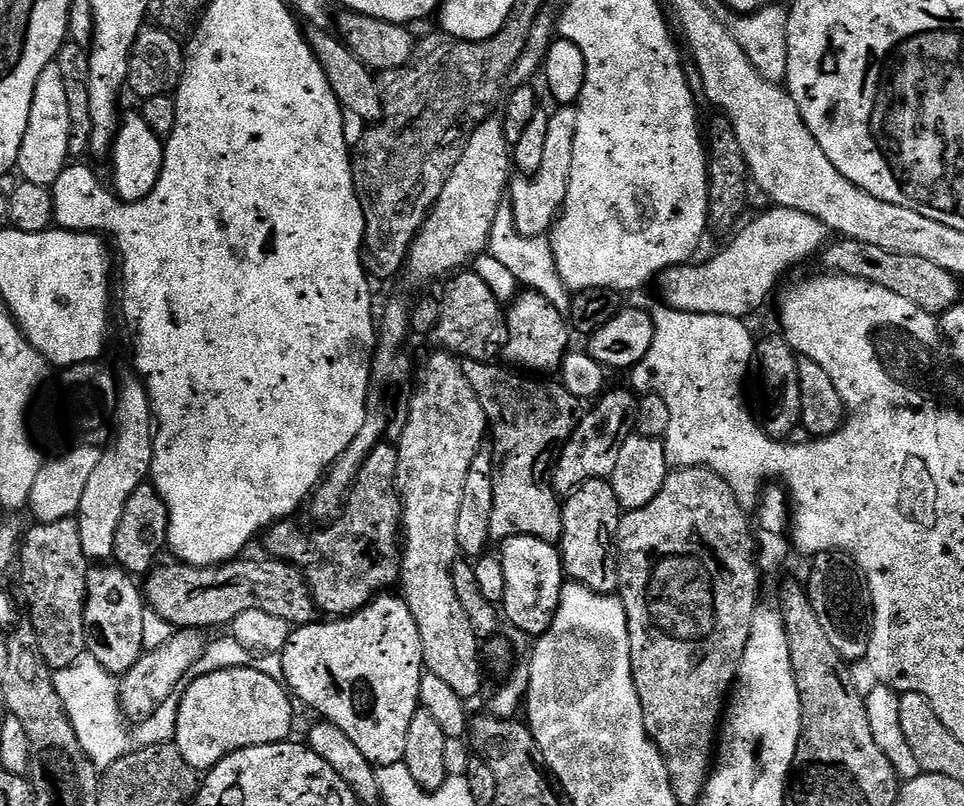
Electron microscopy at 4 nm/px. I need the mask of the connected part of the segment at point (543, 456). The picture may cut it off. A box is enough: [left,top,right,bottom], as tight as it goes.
[462,359,582,545]

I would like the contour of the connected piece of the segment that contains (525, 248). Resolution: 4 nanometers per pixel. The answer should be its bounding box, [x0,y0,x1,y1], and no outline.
[486,203,571,313]

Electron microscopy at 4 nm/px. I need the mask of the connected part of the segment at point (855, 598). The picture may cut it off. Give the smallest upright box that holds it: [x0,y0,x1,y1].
[806,552,872,662]

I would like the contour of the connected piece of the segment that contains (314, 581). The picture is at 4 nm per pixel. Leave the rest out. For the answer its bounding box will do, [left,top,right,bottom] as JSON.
[263,442,402,618]

